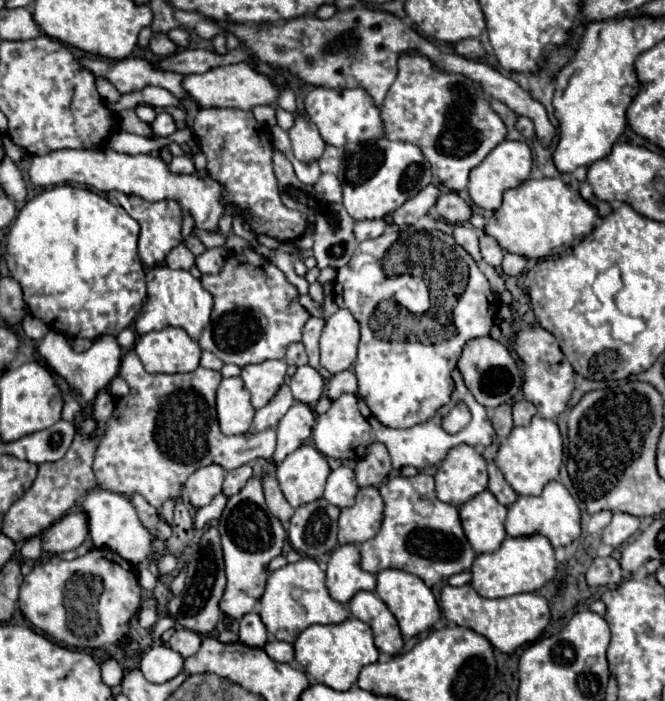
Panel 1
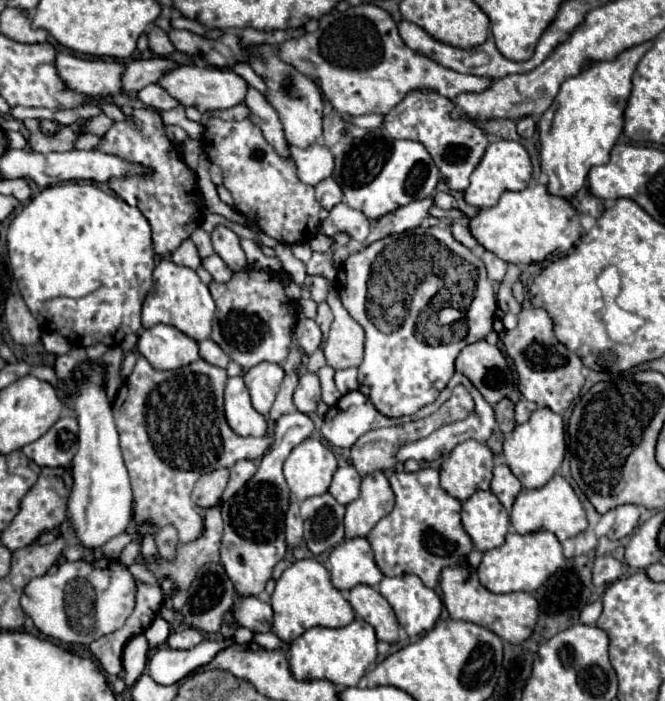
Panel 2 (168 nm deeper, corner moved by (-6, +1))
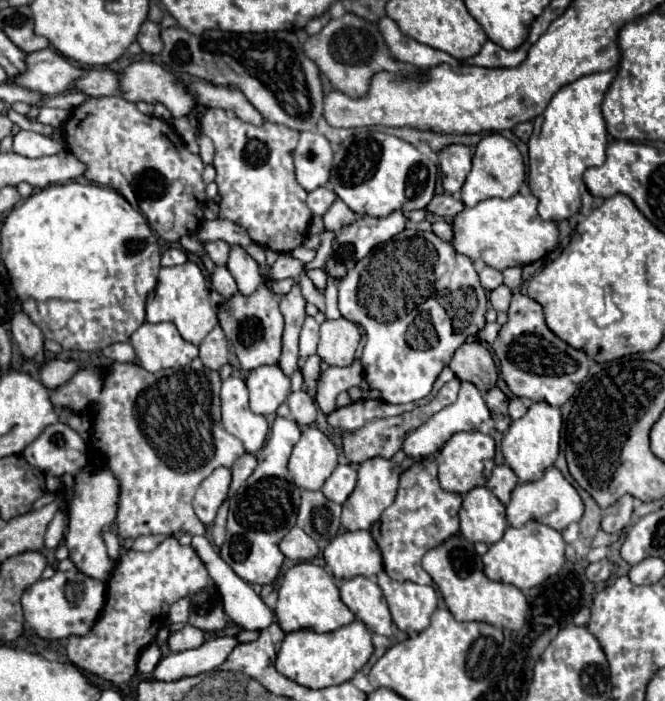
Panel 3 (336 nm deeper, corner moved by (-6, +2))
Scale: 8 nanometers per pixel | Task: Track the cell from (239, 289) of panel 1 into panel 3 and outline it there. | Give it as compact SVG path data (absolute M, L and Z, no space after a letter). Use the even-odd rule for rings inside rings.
M262 284L252 296L244 296L240 292L234 294L226 306L220 306L218 318L226 332L228 342L234 346L242 370L250 372L258 366L278 364L284 318L278 310L278 298L272 294L272 290L266 284Z

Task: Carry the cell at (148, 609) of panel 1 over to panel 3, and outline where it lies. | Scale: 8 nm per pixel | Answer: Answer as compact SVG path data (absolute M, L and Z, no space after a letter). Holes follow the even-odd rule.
M152 642L148 648L142 650L142 654L140 654L140 658L138 658L138 672L142 672L142 674L152 674L154 668L156 668L156 664L160 662L160 658L162 658L160 648L156 646L156 642Z

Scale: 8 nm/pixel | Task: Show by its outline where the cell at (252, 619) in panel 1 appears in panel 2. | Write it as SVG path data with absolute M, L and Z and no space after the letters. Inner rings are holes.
M240 597L234 615L236 621L252 633L268 633L272 629L272 607L256 597Z

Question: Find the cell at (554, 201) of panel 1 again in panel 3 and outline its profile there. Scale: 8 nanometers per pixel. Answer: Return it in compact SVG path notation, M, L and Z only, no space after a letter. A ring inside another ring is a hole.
M520 192L512 198L488 198L474 208L464 208L452 220L454 238L452 246L472 262L484 260L484 264L504 270L510 266L526 266L540 260L558 246L558 228L552 222L538 218L538 200L530 192Z

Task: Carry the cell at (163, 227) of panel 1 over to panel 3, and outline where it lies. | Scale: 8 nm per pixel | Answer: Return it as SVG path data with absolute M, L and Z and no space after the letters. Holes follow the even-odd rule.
M90 96L72 110L70 118L62 126L62 132L66 136L66 150L86 166L84 178L102 186L112 186L122 196L138 196L140 212L144 212L150 228L158 232L160 238L178 242L180 236L194 234L200 228L202 210L206 206L206 184L202 182L204 164L200 156L186 148L180 136L172 130L170 122L142 114L136 104L130 104L120 96Z

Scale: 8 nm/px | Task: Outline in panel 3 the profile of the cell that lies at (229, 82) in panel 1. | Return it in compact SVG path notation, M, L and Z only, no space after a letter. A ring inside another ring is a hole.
M132 62L124 70L120 70L118 82L120 82L120 96L126 98L128 102L134 102L134 104L138 104L138 102L158 104L160 102L176 118L188 116L190 110L194 108L194 98L192 98L192 94L188 94L186 86L172 72L166 72L160 64L154 64L154 62Z

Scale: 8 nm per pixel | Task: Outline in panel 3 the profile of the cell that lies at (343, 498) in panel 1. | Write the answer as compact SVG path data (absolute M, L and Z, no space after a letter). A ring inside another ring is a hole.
M350 464L336 466L332 476L324 482L322 494L336 504L344 504L354 486L356 486L356 468Z

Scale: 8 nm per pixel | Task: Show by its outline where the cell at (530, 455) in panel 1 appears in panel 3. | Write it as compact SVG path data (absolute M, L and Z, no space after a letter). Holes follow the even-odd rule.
M534 402L522 418L512 420L501 442L501 451L506 458L506 464L516 472L520 482L534 482L542 478L546 468L554 466L554 460L558 458L560 450L560 430L562 430L560 408L554 408L548 402Z

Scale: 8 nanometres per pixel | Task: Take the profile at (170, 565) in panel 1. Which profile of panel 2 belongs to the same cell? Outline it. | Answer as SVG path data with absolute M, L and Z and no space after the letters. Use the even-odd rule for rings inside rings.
M166 525L160 529L154 537L158 545L158 555L164 561L174 561L176 555L176 545L178 545L178 533L174 526Z

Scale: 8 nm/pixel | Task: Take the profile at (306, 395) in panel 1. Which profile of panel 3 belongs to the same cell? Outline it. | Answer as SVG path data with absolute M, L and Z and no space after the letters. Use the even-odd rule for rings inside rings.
M298 390L298 392L292 392L288 396L288 408L290 408L290 416L292 420L298 424L298 426L312 426L314 420L316 420L316 402L304 392L304 390Z

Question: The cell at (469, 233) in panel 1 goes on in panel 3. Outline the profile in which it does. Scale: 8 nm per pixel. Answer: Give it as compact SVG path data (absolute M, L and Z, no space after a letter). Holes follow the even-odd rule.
M446 220L434 222L434 224L432 224L432 232L434 232L438 238L446 240L446 242L452 238L452 226L450 226Z

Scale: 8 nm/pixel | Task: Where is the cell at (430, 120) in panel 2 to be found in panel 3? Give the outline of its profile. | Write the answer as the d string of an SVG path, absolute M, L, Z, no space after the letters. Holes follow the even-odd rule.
M454 144L444 148L442 152L438 152L438 162L442 168L442 186L446 192L454 194L460 192L468 172L470 172L470 150L468 146L462 144Z

